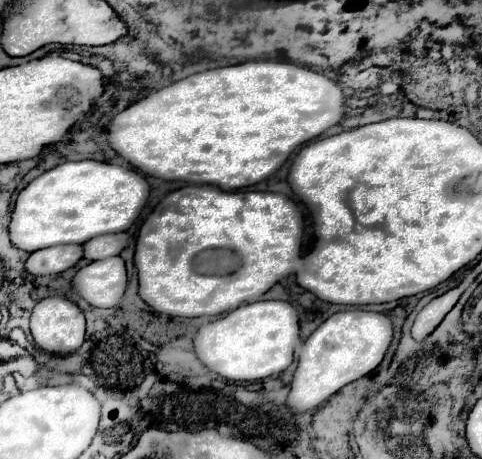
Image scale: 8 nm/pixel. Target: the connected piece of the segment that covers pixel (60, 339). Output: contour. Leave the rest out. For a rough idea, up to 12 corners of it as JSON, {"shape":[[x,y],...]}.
{"shape":[[46,297],[30,331],[42,351],[68,355],[84,343],[84,313]]}

